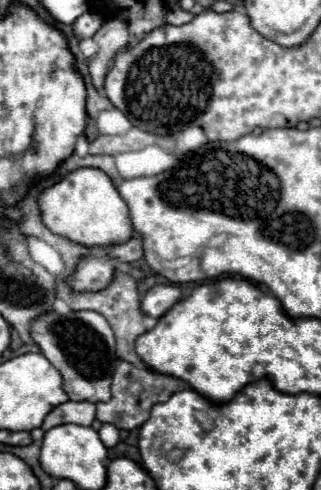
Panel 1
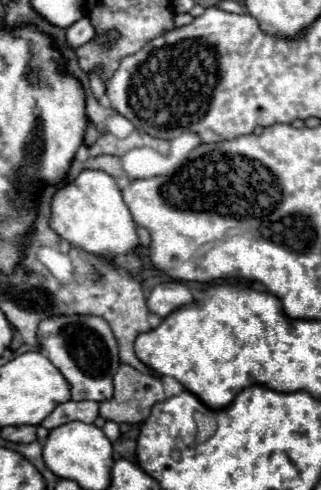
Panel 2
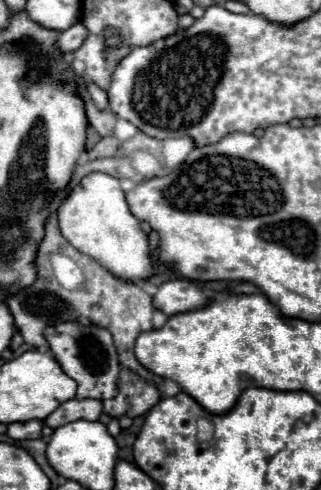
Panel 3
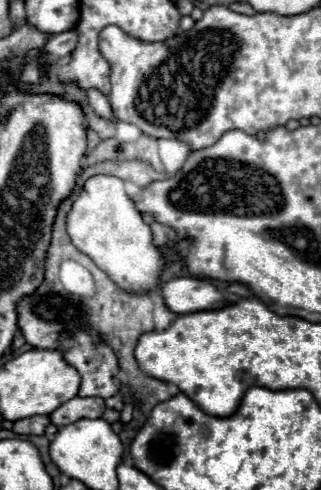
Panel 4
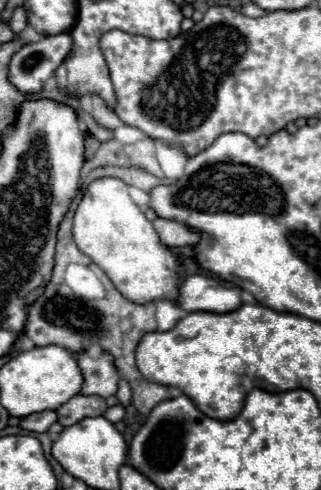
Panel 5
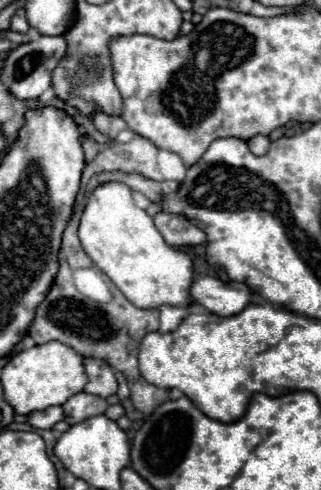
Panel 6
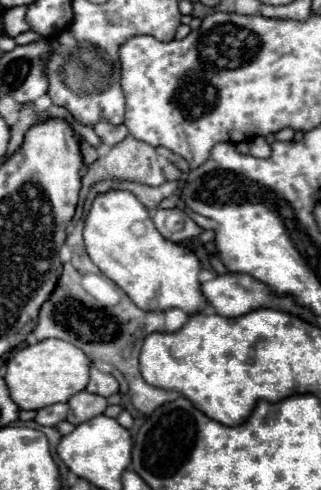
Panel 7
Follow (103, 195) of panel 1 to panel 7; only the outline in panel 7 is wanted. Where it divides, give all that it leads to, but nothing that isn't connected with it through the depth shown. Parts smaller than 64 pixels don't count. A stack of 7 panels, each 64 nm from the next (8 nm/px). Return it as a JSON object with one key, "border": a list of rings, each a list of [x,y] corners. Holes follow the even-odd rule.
{"border":[[[108,190],[94,198],[84,220],[84,244],[92,262],[118,284],[142,310],[180,308],[184,312],[204,310],[208,304],[200,294],[200,262],[190,250],[164,240],[148,210],[128,190]]]}

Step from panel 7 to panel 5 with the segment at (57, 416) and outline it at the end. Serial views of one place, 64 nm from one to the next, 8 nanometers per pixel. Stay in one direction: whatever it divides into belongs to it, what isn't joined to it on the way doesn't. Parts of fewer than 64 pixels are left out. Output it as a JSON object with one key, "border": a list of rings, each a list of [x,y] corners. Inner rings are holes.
{"border":[[[40,412],[40,414],[32,414],[20,420],[20,428],[28,430],[28,432],[46,432],[52,424],[56,422],[56,412]]]}

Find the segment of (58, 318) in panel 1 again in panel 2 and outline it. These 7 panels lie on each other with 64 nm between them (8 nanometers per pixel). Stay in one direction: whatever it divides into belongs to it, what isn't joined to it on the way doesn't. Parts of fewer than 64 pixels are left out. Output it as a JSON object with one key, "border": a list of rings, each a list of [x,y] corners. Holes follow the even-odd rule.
{"border":[[[50,316],[38,324],[42,354],[62,372],[70,384],[72,400],[104,402],[112,398],[112,378],[120,366],[116,338],[108,322],[100,316]]]}

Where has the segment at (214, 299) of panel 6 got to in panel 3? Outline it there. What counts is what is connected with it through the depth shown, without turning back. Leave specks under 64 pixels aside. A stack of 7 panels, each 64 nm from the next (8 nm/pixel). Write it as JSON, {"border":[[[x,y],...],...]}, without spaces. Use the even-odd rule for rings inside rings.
{"border":[[[190,280],[164,282],[162,286],[158,286],[156,296],[152,298],[154,308],[164,312],[166,316],[200,308],[200,304],[206,304],[206,302],[208,298]]]}

